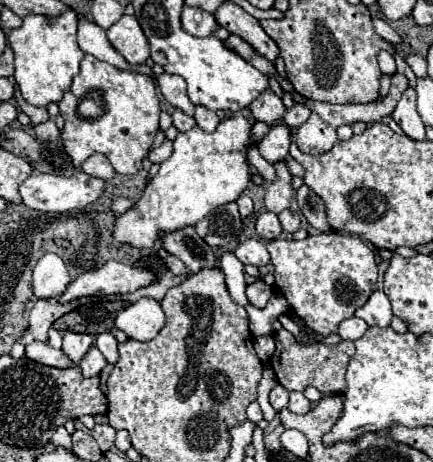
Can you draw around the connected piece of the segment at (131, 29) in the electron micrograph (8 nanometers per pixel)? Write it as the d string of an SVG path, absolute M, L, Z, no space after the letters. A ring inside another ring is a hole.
M122 16L116 24L108 28L108 40L112 46L130 62L130 64L144 64L150 58L148 40L134 16Z

